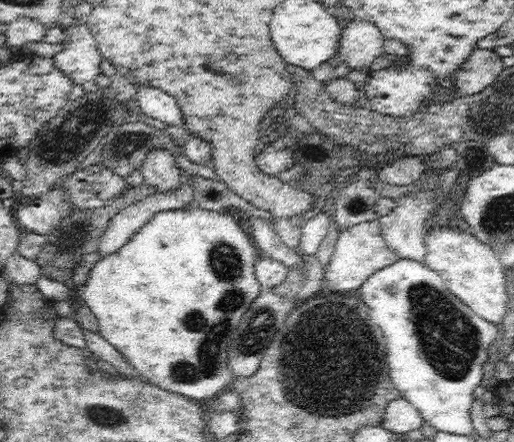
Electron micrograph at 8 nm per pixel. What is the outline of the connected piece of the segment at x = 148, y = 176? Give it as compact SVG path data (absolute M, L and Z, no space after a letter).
M152 149L139 168L150 192L176 189L185 179L175 156L168 149Z

